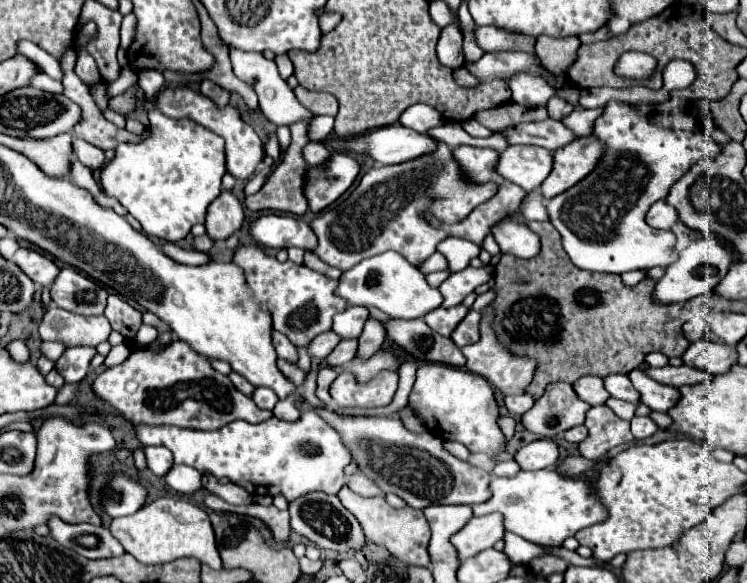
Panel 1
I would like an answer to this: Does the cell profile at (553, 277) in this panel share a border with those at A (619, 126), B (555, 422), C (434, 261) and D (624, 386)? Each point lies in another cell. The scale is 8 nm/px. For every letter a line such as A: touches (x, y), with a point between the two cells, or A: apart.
A: touches (570, 258)
B: touches (550, 383)
C: apart
D: touches (614, 373)

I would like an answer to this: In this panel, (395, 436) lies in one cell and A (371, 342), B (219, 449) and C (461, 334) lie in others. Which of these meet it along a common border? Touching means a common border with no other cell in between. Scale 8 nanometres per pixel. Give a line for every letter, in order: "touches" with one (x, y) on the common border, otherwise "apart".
A: apart
B: touches (337, 431)
C: apart

